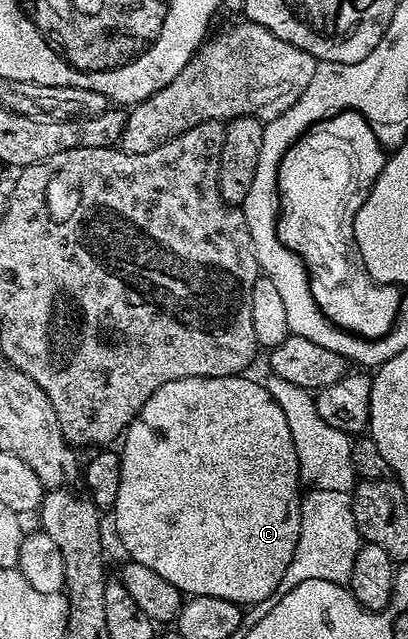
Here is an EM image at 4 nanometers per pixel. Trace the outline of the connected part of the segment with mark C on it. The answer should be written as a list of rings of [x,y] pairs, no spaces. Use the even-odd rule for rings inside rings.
[[[249,376],[180,378],[171,380],[171,384],[163,384],[163,388],[156,390],[147,400],[147,404],[143,404],[135,421],[129,425],[127,437],[124,439],[125,447],[120,447],[119,450],[121,479],[119,496],[111,511],[113,526],[129,553],[128,557],[139,564],[147,564],[147,568],[171,580],[171,584],[175,584],[175,588],[179,588],[182,595],[215,596],[231,600],[245,608],[255,602],[268,602],[277,594],[283,572],[287,572],[287,564],[291,564],[291,556],[295,556],[295,544],[299,540],[301,523],[303,483],[299,460],[295,456],[295,440],[291,440],[291,428],[287,428],[287,416],[283,416],[283,408],[279,408],[279,404],[270,394],[270,387],[252,382]]]

